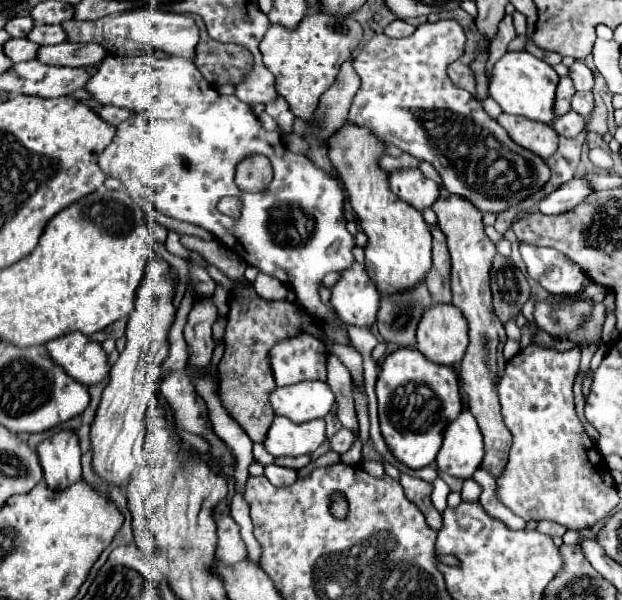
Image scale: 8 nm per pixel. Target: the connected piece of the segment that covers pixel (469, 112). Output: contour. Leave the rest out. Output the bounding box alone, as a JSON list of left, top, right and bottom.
[348,19,550,213]

